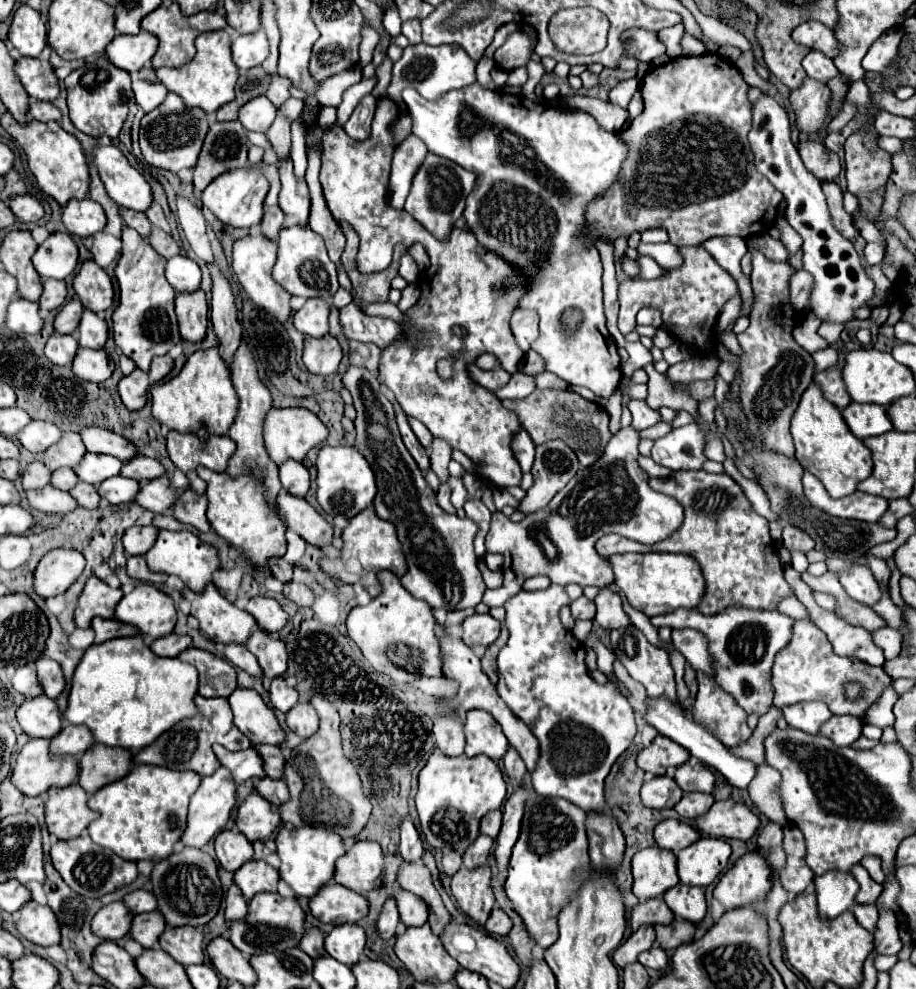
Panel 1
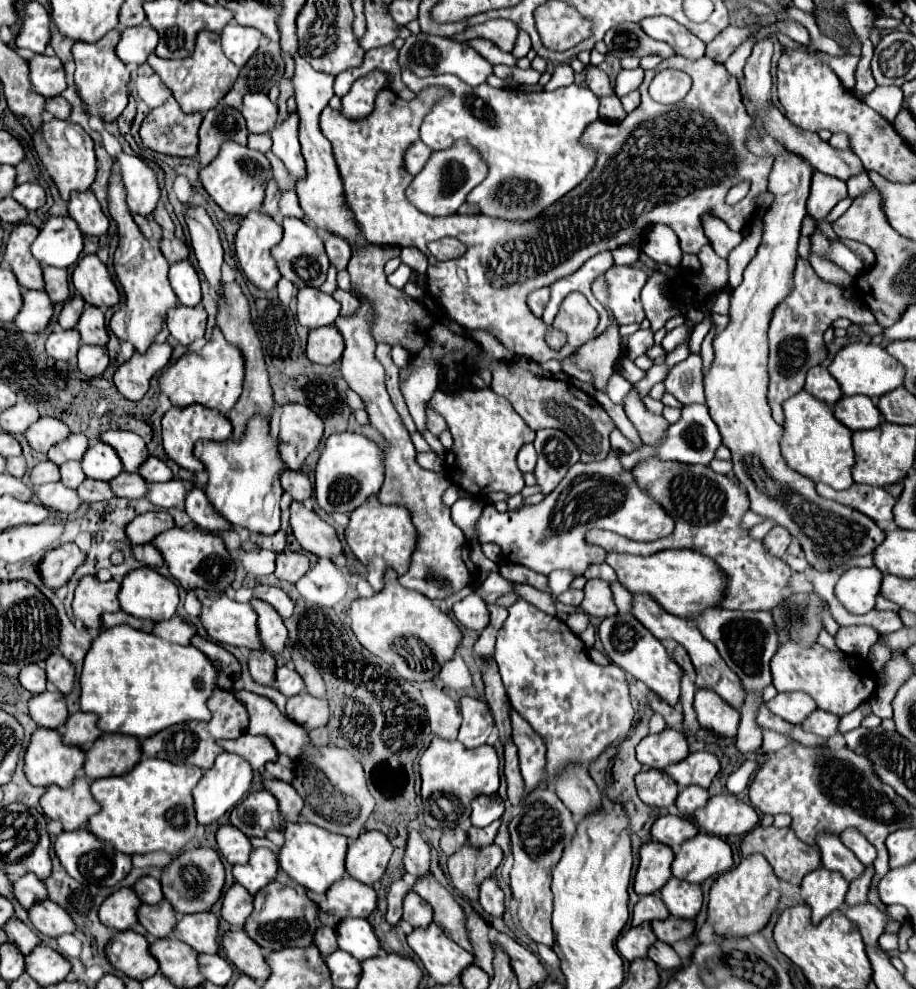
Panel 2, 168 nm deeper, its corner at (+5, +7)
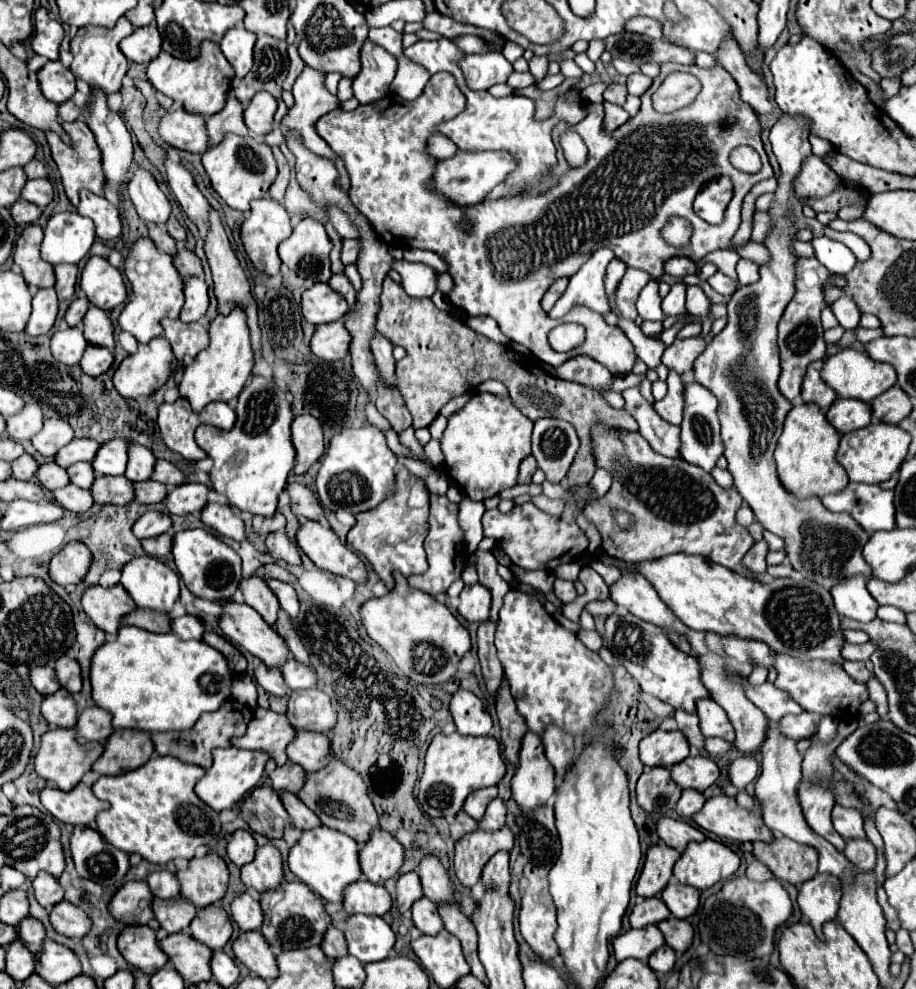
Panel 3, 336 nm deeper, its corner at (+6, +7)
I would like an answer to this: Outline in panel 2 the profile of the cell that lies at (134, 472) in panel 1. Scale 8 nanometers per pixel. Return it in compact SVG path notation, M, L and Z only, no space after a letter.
M148 457L144 461L144 465L138 469L138 473L148 481L148 483L158 483L158 481L170 481L172 479L172 471L170 467L156 459L156 457Z

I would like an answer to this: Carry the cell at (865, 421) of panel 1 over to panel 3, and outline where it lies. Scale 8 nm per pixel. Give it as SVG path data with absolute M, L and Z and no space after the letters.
M835 399L827 411L827 421L839 433L863 429L871 423L871 407L859 399Z

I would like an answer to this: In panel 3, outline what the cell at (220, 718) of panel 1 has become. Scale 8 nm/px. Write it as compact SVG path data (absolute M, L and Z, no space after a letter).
M229 699L229 701L225 701L219 707L219 711L201 715L199 721L191 729L169 731L169 733L153 733L151 741L153 741L155 751L159 755L171 755L171 757L177 757L183 763L193 763L193 765L199 765L203 769L209 769L211 763L213 763L211 751L215 747L227 747L231 737L241 737L245 733L245 729L247 729L251 719L253 719L251 707L247 707L247 705L243 705L243 703L235 701L235 699Z

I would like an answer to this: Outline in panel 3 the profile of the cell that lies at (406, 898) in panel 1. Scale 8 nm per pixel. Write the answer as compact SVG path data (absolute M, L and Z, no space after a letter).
M421 897L413 903L411 907L411 913L413 913L413 923L415 927L425 933L425 935L437 935L443 927L441 923L441 917L437 913L437 905L433 901L429 901L427 897Z

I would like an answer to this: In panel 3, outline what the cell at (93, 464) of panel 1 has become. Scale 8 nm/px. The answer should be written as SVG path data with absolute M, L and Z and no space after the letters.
M113 439L99 447L91 467L97 477L101 475L123 475L127 463L127 439Z

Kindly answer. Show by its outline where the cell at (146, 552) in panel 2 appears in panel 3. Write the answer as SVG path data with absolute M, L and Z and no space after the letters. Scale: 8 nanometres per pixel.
M163 533L163 535L151 537L151 539L141 539L141 547L145 549L147 555L163 559L165 555L171 553L171 535Z

